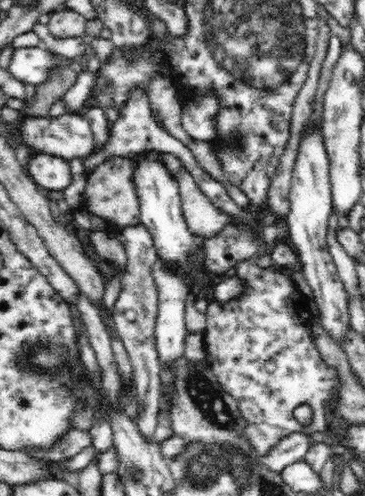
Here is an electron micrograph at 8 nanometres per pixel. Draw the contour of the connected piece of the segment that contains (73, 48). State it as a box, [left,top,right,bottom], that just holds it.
[34,22,102,71]

